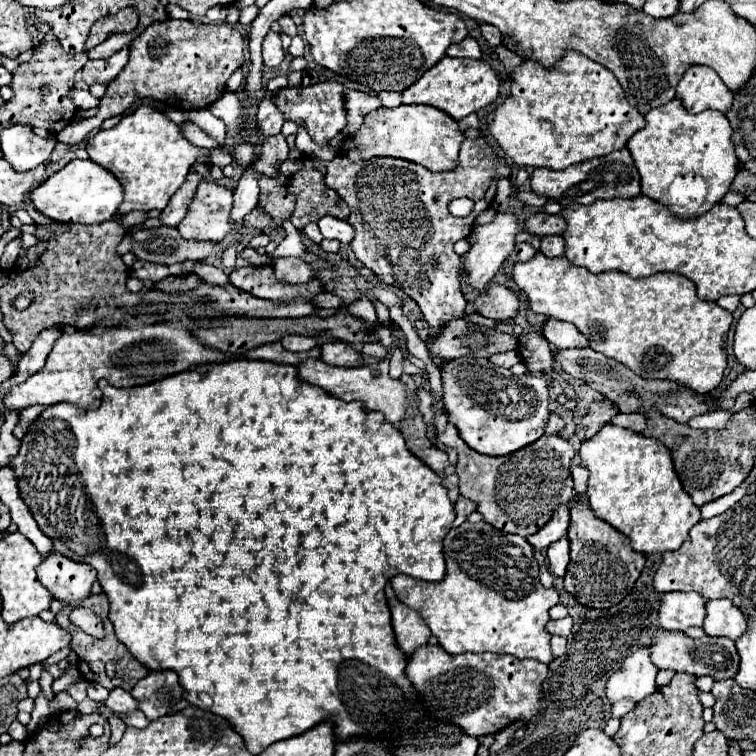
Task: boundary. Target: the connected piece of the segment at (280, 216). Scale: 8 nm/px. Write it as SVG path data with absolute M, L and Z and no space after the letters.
M260 178L260 206L276 220L282 222L284 218L290 218L294 210L294 196L286 192L284 186L280 186L274 178Z

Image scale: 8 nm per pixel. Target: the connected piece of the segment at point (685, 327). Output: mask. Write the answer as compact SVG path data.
M536 252L536 256L528 262L518 262L514 266L512 278L528 296L528 304L534 312L578 326L578 330L590 340L588 346L592 350L626 364L642 378L676 380L700 394L720 386L726 368L726 352L722 346L724 334L728 334L732 324L732 314L720 308L716 302L700 300L692 280L676 272L660 272L638 280L622 272L592 274L586 268L574 266L564 256L548 258L542 252Z

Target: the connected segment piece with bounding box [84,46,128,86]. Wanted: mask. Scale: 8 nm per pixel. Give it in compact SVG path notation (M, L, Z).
M128 46L116 52L108 60L88 60L84 66L84 82L92 84L108 84L128 62Z

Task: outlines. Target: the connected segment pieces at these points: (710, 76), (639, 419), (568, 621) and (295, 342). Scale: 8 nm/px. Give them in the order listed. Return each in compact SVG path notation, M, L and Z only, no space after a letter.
M688 66L676 86L676 96L692 114L708 108L728 112L734 92L728 90L722 78L714 70L708 70L708 66Z
M636 412L636 414L616 414L612 420L612 424L622 426L622 428L630 428L634 432L642 432L644 426L648 424L648 418L644 418L644 414Z
M566 616L562 620L550 620L548 626L546 626L546 630L550 634L558 634L558 636L564 636L564 638L570 634L570 628L572 628L572 618L570 616Z
M292 334L292 336L284 336L282 338L282 346L286 350L290 350L290 352L312 350L316 344L318 344L318 340L314 336L298 336L298 334Z

